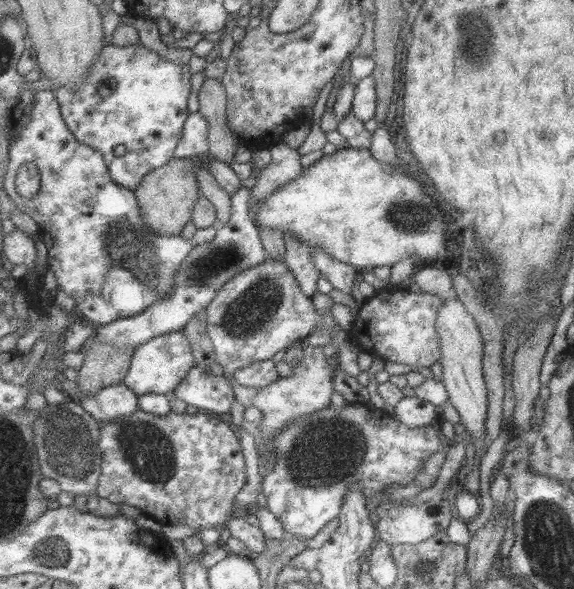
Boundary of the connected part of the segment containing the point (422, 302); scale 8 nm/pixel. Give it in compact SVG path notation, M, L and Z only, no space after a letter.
M383 287L376 290L372 296L367 297L363 306L359 307L359 311L354 312L355 318L349 333L357 347L374 357L380 357L385 363L393 362L409 365L409 367L430 368L435 362L440 363L440 340L436 333L435 321L443 302L443 298L422 290L415 293L401 287L397 287L397 289Z

